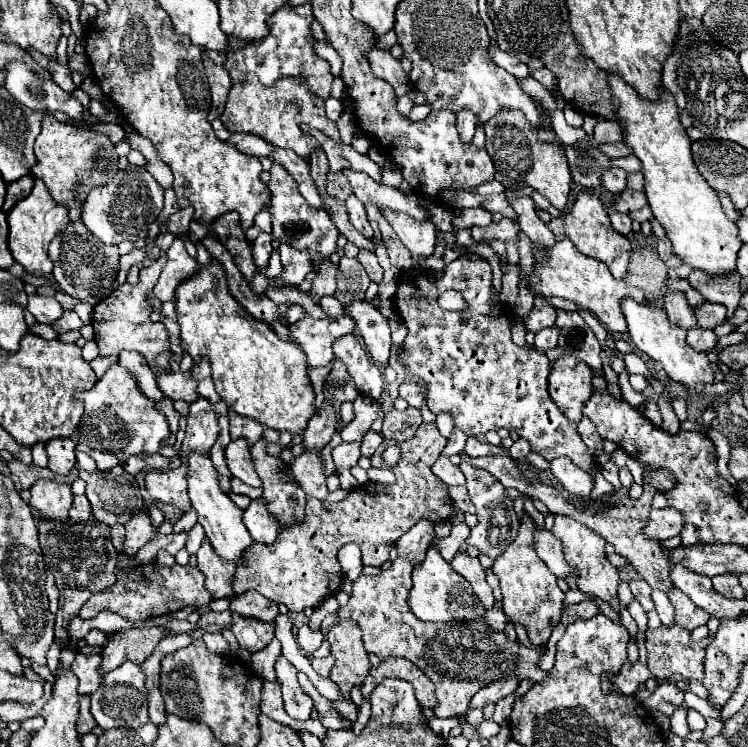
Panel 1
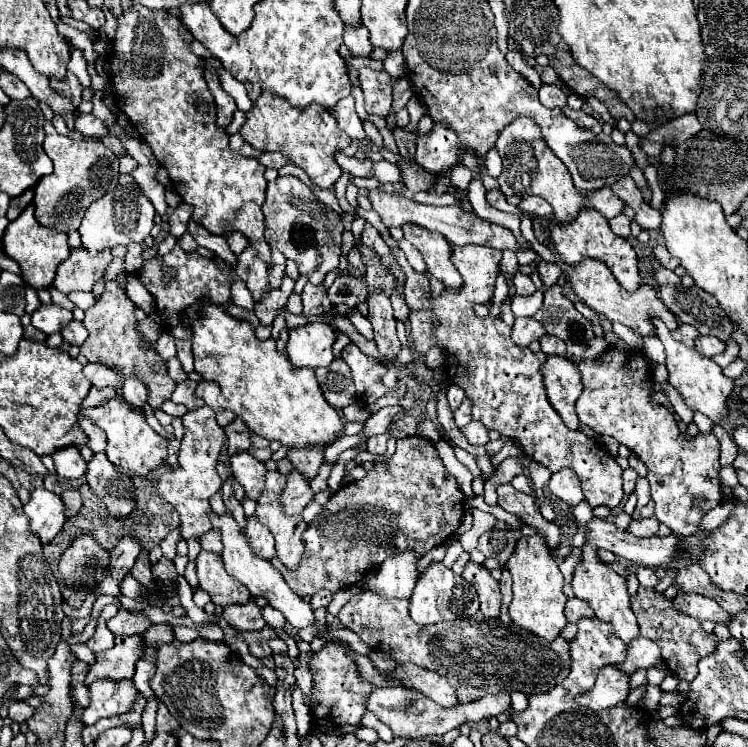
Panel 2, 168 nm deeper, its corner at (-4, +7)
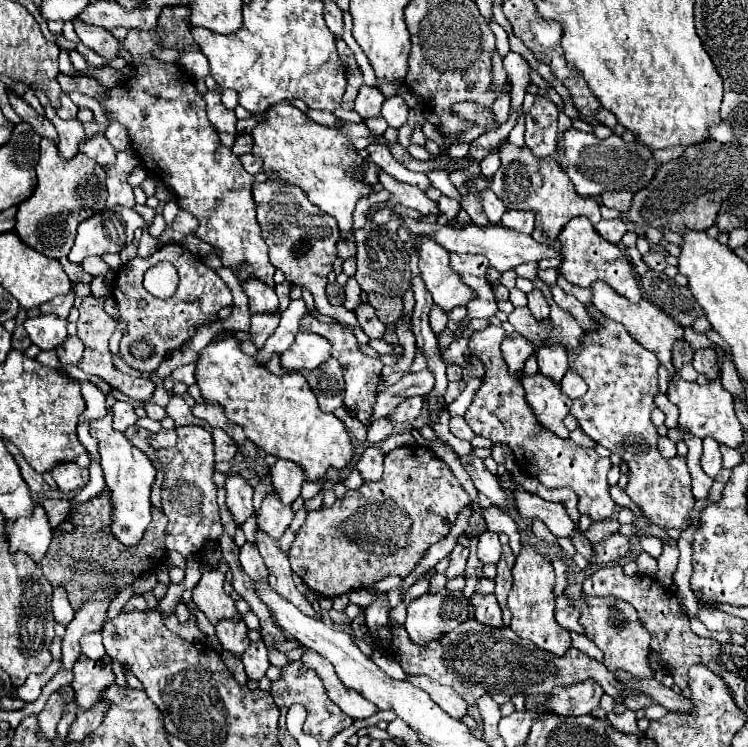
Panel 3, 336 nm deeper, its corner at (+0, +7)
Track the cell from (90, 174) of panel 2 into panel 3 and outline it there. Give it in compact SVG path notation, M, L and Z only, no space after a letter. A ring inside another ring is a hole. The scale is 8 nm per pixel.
M51 138L41 140L41 158L37 162L37 188L35 192L19 206L17 212L17 226L15 232L19 238L43 252L51 258L67 256L75 242L75 232L79 222L101 212L107 200L107 186L105 186L105 170L101 164L91 160L85 154L75 154L71 160L63 160L59 156L59 148Z

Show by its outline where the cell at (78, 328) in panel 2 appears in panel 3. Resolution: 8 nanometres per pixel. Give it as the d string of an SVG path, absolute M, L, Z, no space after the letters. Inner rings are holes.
M67 336L67 340L57 348L57 356L61 364L79 364L83 356L83 344L77 336Z

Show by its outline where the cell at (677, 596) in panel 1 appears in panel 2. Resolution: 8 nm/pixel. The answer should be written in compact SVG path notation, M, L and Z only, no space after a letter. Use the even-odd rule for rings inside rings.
M679 594L673 604L687 616L697 618L699 622L703 620L711 620L711 622L721 622L727 626L729 614L723 612L723 608L719 608L719 604L711 598L705 596L695 596L695 594Z

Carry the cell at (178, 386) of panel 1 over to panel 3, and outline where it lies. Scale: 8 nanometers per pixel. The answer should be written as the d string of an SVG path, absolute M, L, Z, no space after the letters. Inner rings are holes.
M189 392L185 394L171 394L169 398L169 404L165 406L167 410L167 416L171 416L175 420L175 426L187 426L187 424L201 424L205 426L203 420L195 418L191 414L191 404L195 404L195 400L189 396Z

